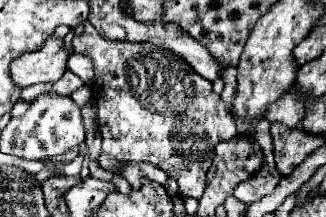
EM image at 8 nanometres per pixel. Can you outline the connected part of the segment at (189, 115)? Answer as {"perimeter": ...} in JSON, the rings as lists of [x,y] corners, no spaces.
{"perimeter":[[[85,22],[85,32],[73,38],[73,52],[89,56],[95,64],[95,80],[91,84],[93,100],[97,104],[97,124],[103,136],[103,154],[99,166],[107,172],[117,174],[117,168],[131,162],[151,162],[169,178],[175,178],[181,196],[199,198],[205,190],[205,174],[211,166],[211,152],[217,142],[231,140],[237,136],[235,120],[219,94],[213,92],[213,84],[201,78],[183,58],[175,56],[165,48],[157,48],[151,42],[141,46],[141,56],[123,56],[123,46],[103,38],[91,22]]]}

